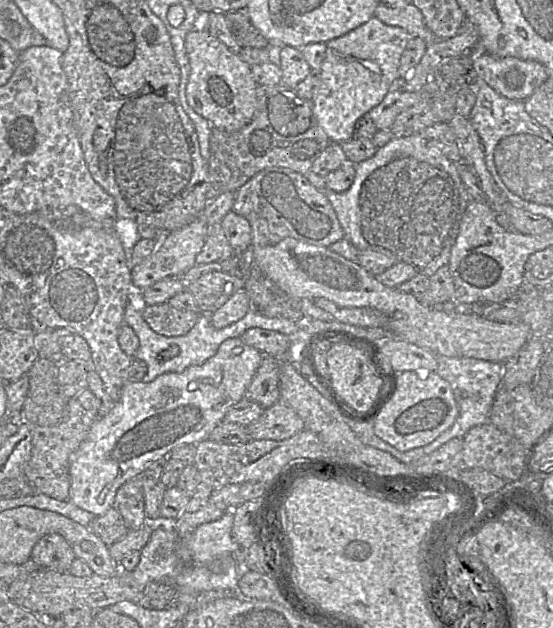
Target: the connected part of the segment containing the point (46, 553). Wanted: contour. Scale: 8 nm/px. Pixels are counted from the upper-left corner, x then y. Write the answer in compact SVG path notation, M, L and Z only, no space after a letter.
M57 533L43 536L33 547L31 560L39 568L68 573L76 558L71 546Z

